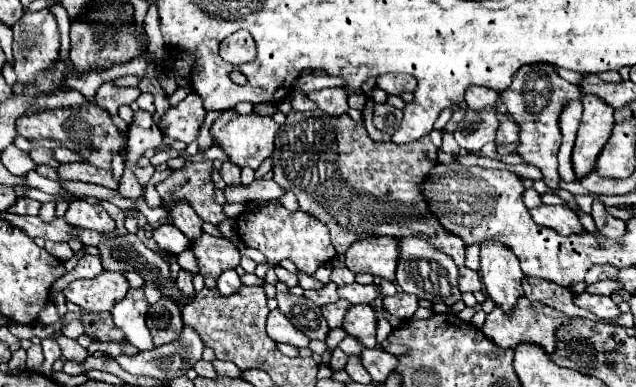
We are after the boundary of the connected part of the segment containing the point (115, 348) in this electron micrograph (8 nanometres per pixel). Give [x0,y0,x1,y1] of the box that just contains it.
[88,342,140,358]

